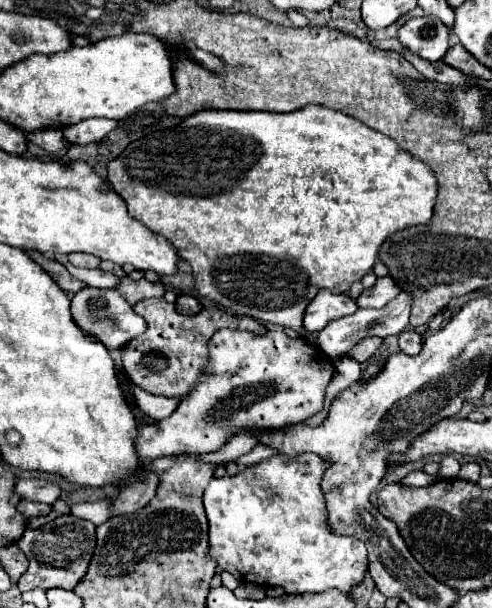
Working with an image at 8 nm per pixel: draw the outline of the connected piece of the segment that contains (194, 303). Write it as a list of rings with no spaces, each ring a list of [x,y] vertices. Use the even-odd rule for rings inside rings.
[[[180,295],[176,301],[176,309],[182,315],[198,315],[202,311],[202,303],[194,295]]]

